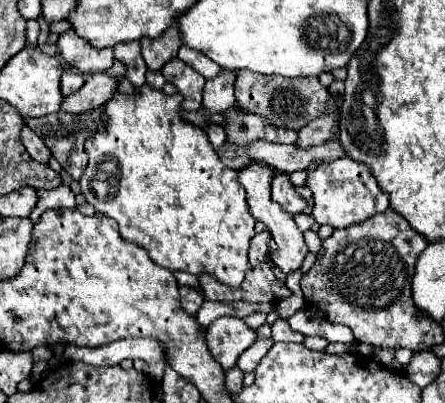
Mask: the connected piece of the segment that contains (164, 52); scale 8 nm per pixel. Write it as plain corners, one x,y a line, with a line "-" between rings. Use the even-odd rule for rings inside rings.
170,26
158,38
142,38
140,46
142,46
142,58
148,70
156,72
156,70
162,70
162,66
178,54
182,44
180,44
180,34
176,32
176,26

